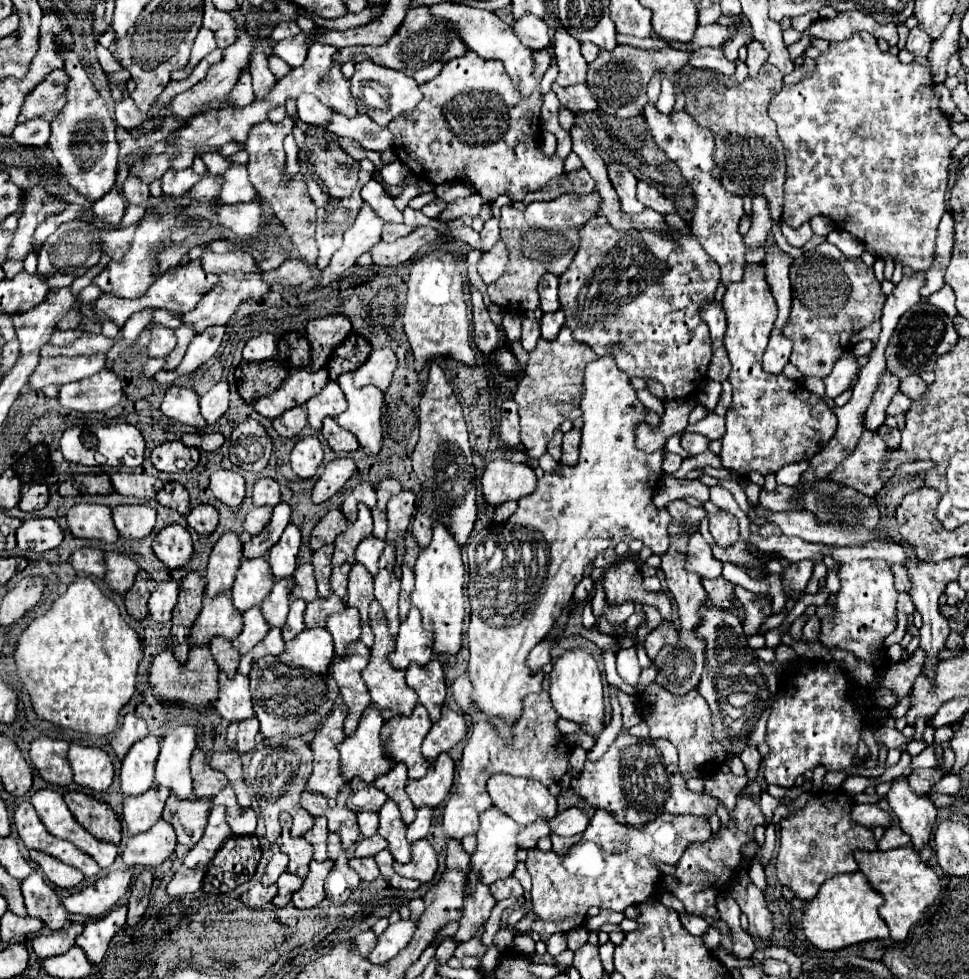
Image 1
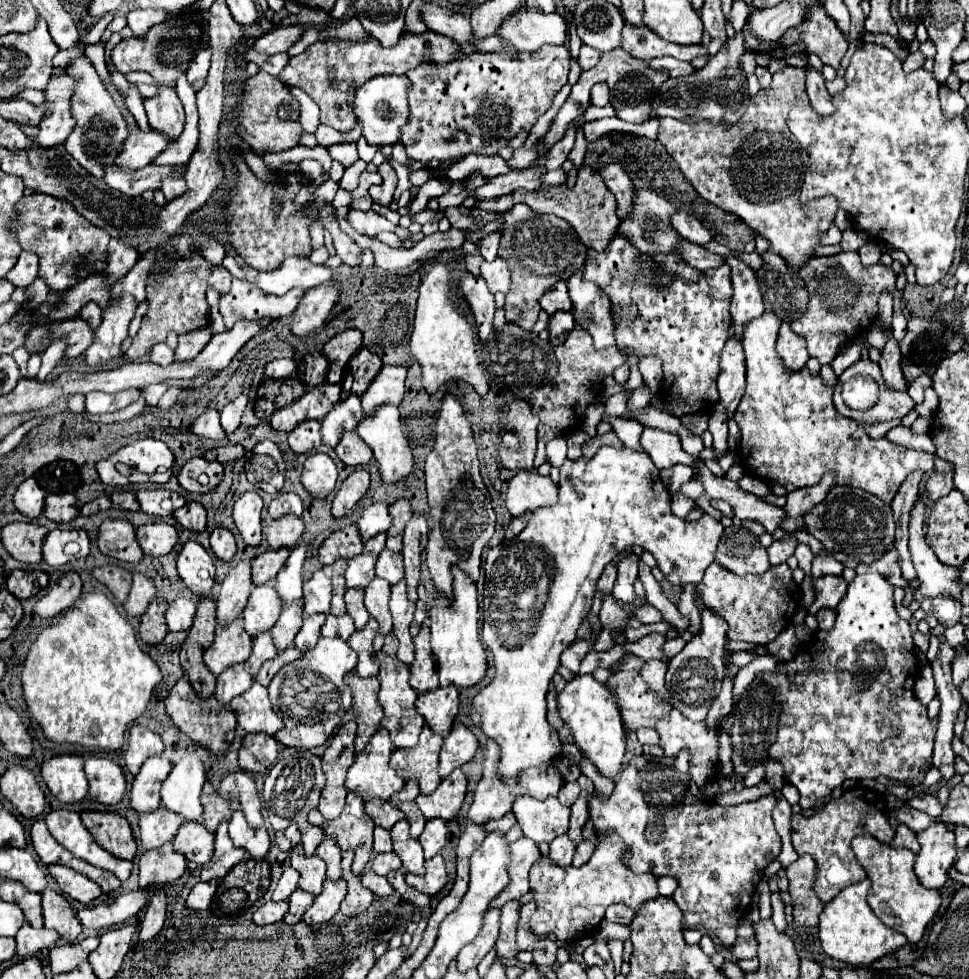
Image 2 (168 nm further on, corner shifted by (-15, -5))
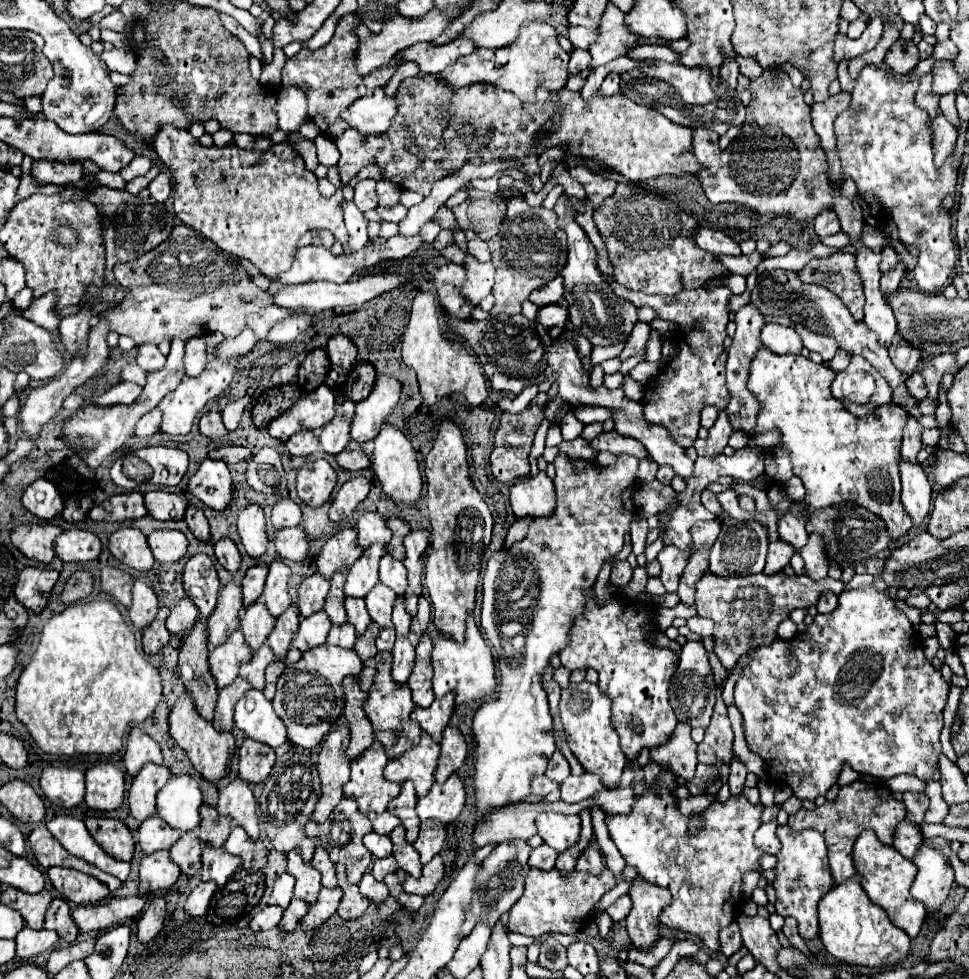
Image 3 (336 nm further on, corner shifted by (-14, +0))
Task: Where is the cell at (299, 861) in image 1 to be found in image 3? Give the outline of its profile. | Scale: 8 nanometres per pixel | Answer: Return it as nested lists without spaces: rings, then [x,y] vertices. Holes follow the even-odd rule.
[[[298,850],[288,852],[288,872],[296,878],[294,896],[302,898],[304,902],[312,904],[318,898],[318,892],[322,888],[320,884],[320,872],[312,868],[310,862],[304,862]]]

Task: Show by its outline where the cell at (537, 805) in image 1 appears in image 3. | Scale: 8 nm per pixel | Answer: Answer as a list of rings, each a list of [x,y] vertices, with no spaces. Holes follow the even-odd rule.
[[[542,812],[536,818],[536,828],[548,846],[562,852],[566,846],[578,840],[580,816],[578,814],[560,814],[560,812]]]

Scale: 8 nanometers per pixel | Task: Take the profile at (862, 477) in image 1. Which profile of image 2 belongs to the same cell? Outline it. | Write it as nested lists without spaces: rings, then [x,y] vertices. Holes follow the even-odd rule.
[[[765,313],[763,317],[757,317],[755,321],[747,323],[747,331],[743,337],[743,349],[747,359],[747,389],[743,393],[743,399],[739,403],[739,409],[735,411],[735,421],[741,429],[741,449],[739,459],[743,467],[749,471],[749,475],[759,477],[761,481],[779,481],[783,485],[791,483],[793,487],[811,487],[821,481],[825,473],[835,473],[833,487],[845,485],[863,489],[887,505],[893,501],[899,485],[905,481],[905,477],[915,471],[931,471],[935,467],[933,455],[925,451],[915,451],[909,447],[903,447],[899,443],[891,443],[889,439],[871,439],[865,433],[865,427],[855,423],[849,417],[843,417],[837,413],[833,405],[833,387],[827,385],[821,375],[811,375],[804,368],[801,371],[789,371],[783,365],[783,359],[775,351],[775,337],[781,323],[775,315]]]

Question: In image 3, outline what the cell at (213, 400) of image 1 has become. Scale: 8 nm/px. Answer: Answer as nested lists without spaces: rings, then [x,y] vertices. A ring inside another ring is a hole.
[[[244,396],[244,398],[238,398],[238,400],[226,404],[226,408],[222,410],[222,420],[224,420],[224,426],[228,430],[236,430],[238,422],[240,422],[240,416],[242,416],[248,402],[250,402],[250,398]]]

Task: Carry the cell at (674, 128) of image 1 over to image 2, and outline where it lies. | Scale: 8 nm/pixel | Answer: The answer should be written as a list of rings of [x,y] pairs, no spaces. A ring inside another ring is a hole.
[[[727,257],[727,265],[731,267],[731,281],[733,281],[733,301],[731,301],[731,319],[735,327],[737,341],[743,341],[745,325],[763,315],[763,301],[757,285],[757,275],[751,267],[747,267],[737,257]]]

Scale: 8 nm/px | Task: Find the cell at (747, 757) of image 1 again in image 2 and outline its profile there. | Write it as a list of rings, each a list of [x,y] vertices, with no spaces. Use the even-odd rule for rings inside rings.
[[[755,765],[749,773],[747,773],[747,777],[743,777],[743,783],[745,783],[745,787],[753,787],[753,785],[757,785],[759,781],[763,781],[765,779],[765,767],[763,765]]]

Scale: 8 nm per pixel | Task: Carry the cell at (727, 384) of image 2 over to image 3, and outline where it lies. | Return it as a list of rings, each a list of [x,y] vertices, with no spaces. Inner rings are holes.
[[[720,410],[718,420],[716,420],[716,424],[710,428],[710,436],[708,436],[708,440],[706,440],[706,454],[708,454],[708,456],[720,454],[720,452],[726,448],[730,434],[732,434],[730,418],[728,418],[726,410]]]

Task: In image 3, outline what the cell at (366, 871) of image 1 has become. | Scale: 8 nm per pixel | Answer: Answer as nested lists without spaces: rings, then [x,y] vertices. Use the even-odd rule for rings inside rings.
[[[366,872],[366,874],[362,876],[362,880],[360,880],[360,892],[362,892],[368,900],[372,900],[372,902],[376,902],[376,904],[384,902],[386,896],[388,896],[386,884],[380,882],[380,880],[376,880],[370,872]]]

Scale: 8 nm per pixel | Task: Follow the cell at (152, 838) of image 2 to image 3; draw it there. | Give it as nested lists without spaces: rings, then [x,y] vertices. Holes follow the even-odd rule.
[[[150,816],[146,818],[140,828],[140,846],[144,850],[144,854],[152,854],[156,850],[164,850],[164,848],[172,848],[172,844],[178,840],[180,832],[176,828],[170,828],[160,816]]]

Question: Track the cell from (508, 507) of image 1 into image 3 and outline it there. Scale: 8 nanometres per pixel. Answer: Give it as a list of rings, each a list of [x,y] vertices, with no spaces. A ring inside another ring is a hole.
[[[526,516],[526,518],[518,518],[510,528],[508,528],[508,536],[506,536],[506,548],[510,548],[514,542],[522,540],[528,532],[528,526],[530,526],[532,518]]]

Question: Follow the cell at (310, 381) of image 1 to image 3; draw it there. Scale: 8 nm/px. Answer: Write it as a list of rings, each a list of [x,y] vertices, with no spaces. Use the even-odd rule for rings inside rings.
[[[326,384],[316,390],[304,394],[292,408],[288,408],[282,416],[274,418],[268,426],[270,436],[278,440],[288,440],[292,434],[300,430],[316,430],[324,426],[334,416],[336,396],[334,390]]]

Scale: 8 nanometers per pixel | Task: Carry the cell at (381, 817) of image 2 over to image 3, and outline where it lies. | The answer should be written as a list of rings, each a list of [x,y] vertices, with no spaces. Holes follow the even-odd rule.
[[[386,810],[382,814],[372,816],[372,826],[374,826],[374,832],[388,836],[396,826],[400,826],[400,820],[398,820],[398,816],[394,816],[392,812]]]

